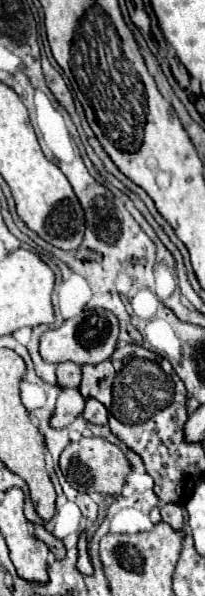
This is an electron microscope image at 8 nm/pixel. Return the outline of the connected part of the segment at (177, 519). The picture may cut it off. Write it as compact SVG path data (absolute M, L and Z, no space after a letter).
M163 503L161 505L161 515L163 521L169 523L173 529L183 529L183 515L181 515L181 507L175 503Z

